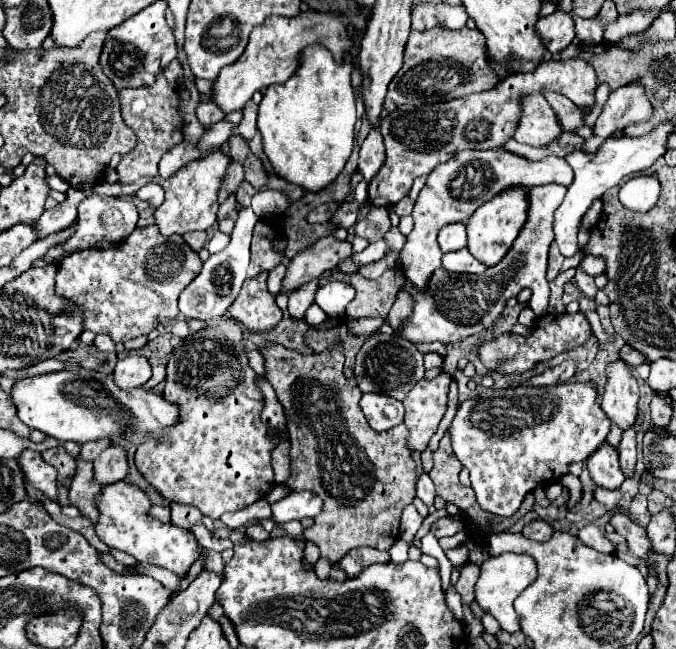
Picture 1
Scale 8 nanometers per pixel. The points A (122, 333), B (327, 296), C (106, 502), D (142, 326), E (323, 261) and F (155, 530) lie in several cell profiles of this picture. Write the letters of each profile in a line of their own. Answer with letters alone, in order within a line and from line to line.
A D
B
C F
E

